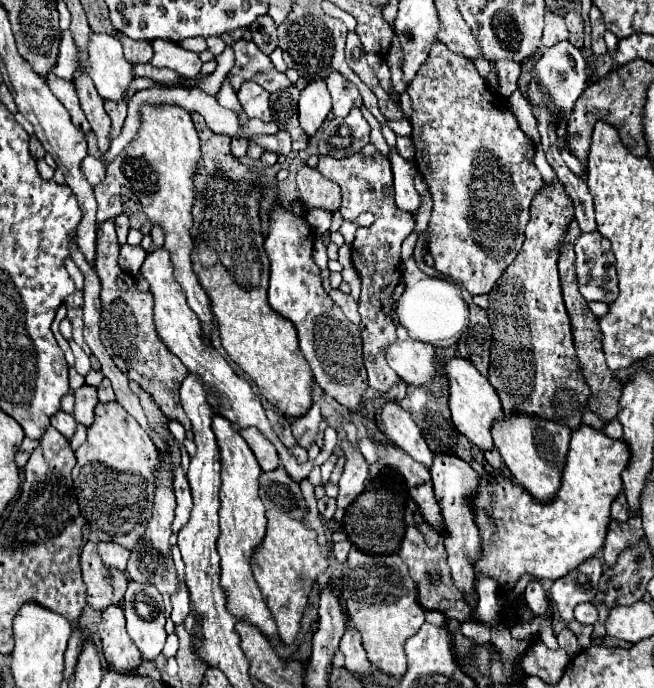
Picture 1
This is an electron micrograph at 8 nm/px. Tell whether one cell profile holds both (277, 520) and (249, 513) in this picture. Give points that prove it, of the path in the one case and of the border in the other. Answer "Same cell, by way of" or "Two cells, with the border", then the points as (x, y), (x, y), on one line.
Two cells, with the border (261, 471), (259, 495), (265, 506), (267, 524), (264, 539), (257, 543), (256, 551), (250, 560), (252, 570)

